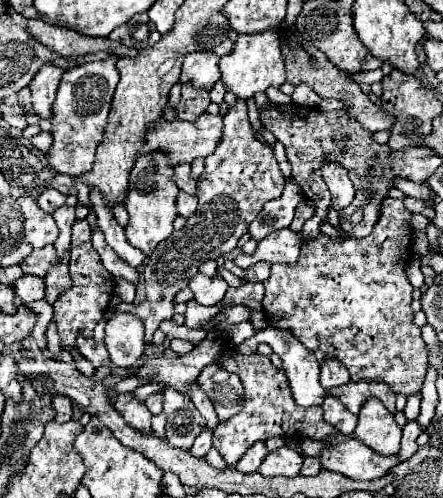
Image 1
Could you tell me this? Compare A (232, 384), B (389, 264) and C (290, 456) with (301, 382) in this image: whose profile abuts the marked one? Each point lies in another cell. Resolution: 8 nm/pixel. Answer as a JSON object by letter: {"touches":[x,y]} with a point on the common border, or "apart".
{"A":"apart","B":{"touches":[292,335]},"C":"apart"}

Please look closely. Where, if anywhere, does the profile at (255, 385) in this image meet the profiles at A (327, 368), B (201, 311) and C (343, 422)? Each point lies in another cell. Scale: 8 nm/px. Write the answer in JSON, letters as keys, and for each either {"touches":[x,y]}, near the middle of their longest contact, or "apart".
{"A":"apart","B":"apart","C":{"touches":[325,420]}}

